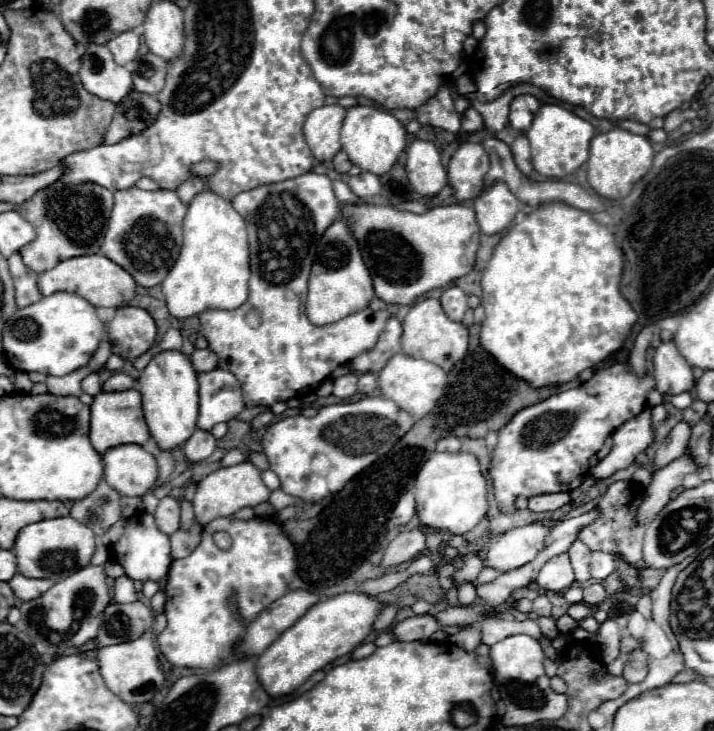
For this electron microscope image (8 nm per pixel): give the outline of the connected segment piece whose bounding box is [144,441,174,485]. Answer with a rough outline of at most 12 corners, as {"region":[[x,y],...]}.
{"region":[[154,441],[144,447],[158,461],[156,485],[166,483],[174,471],[172,451],[160,449]]}

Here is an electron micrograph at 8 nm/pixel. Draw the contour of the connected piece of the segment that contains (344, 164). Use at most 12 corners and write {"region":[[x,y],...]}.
{"region":[[344,151],[336,153],[332,163],[338,173],[348,173],[352,163]]}

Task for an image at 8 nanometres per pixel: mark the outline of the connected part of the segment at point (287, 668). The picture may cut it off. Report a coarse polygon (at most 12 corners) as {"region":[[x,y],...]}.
{"region":[[340,593],[308,609],[258,659],[268,695],[364,643],[384,605]]}

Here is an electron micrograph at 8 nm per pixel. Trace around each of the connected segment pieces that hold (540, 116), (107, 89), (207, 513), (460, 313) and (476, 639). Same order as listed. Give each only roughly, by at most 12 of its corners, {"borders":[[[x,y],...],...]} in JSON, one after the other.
{"borders":[[[542,105],[526,131],[530,163],[564,179],[588,159],[596,127]],[[90,43],[80,61],[82,85],[120,103],[130,71],[106,45]],[[250,461],[220,467],[192,499],[206,525],[268,501]],[[450,285],[440,297],[444,313],[462,321],[468,309],[468,295]],[[478,625],[460,629],[452,643],[474,653],[482,631]]]}

